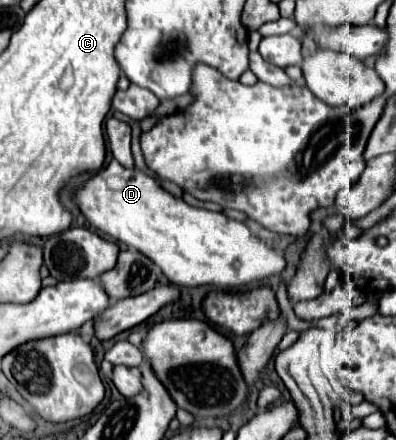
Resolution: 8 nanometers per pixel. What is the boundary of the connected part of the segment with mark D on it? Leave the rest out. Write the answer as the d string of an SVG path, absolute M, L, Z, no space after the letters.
M115 159L97 175L93 175L83 185L83 189L77 191L75 199L91 225L147 255L155 265L161 267L163 275L179 287L213 285L223 291L237 291L245 285L257 285L269 277L277 277L287 267L283 253L267 245L263 239L255 237L245 223L229 219L223 213L191 207L183 199L175 199L171 193L167 193L153 177L137 169L127 169Z

